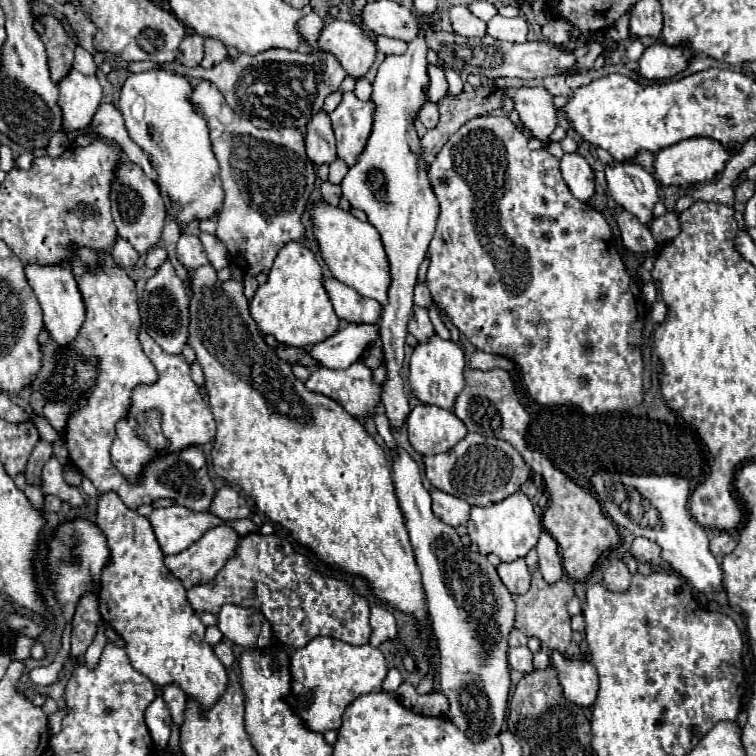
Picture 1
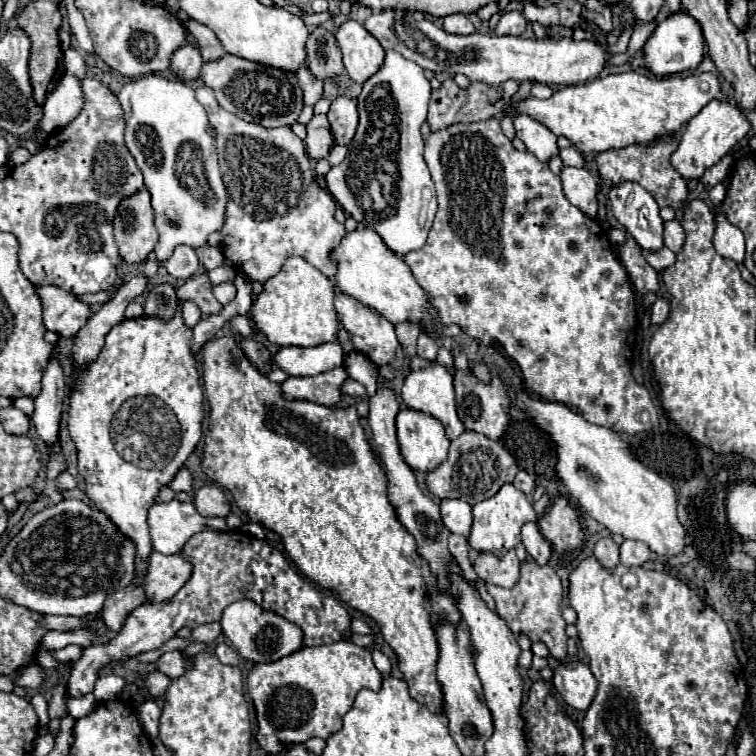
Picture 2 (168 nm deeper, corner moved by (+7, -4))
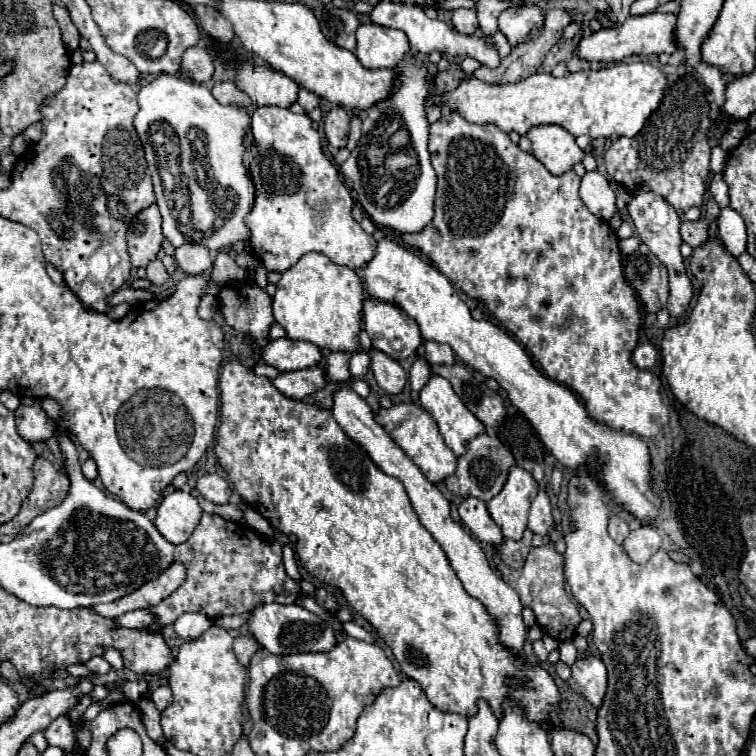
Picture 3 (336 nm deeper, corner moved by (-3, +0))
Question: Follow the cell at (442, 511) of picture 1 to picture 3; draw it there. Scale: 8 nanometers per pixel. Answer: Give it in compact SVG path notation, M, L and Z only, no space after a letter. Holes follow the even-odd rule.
M468 497L462 501L462 505L458 507L460 519L462 523L472 531L472 535L482 541L482 543L492 543L492 545L500 545L504 541L504 535L500 531L500 527L492 521L486 503L482 503L480 499Z

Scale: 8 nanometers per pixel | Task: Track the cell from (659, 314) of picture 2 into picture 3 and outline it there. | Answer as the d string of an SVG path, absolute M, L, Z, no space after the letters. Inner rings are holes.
M640 191L628 205L628 215L632 217L634 225L636 225L636 233L640 237L642 243L646 243L650 247L650 251L664 263L664 267L668 269L668 279L670 279L670 297L668 297L668 313L672 317L682 317L686 313L686 309L690 307L694 289L692 289L692 281L686 273L686 265L684 259L680 255L680 245L682 245L682 237L678 233L680 229L680 217L678 213L672 209L672 205L668 205L662 197L656 197L654 193L648 191Z

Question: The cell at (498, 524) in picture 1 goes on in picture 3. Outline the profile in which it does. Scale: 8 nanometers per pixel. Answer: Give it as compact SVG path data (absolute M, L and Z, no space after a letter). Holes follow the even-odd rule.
M512 467L502 491L488 501L488 511L500 525L506 539L522 539L526 529L528 509L538 493L536 479L522 467Z

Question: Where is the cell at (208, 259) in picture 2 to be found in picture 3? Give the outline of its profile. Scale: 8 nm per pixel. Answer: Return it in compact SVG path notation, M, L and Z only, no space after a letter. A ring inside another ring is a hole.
M220 251L214 261L214 269L210 273L212 281L218 285L226 285L230 281L242 281L246 277L246 271L236 265L234 257L228 251Z

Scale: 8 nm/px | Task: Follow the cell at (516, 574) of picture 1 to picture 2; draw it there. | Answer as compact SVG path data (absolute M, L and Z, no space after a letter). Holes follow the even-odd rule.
M514 549L502 559L496 559L492 553L480 553L474 561L474 571L484 583L492 583L498 587L514 587L520 577L520 561Z

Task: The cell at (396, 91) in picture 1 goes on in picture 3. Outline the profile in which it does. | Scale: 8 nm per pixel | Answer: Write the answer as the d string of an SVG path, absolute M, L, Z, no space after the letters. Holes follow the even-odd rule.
M412 55L406 57L398 67L398 79L394 85L394 93L370 107L362 117L362 137L358 141L358 147L352 151L352 155L340 165L340 173L344 175L348 187L354 191L356 199L362 203L364 211L370 215L370 219L376 225L392 227L400 233L416 233L424 229L434 217L434 195L436 195L436 173L430 163L428 153L428 121L426 121L426 97L430 93L428 85L428 69L418 63Z

